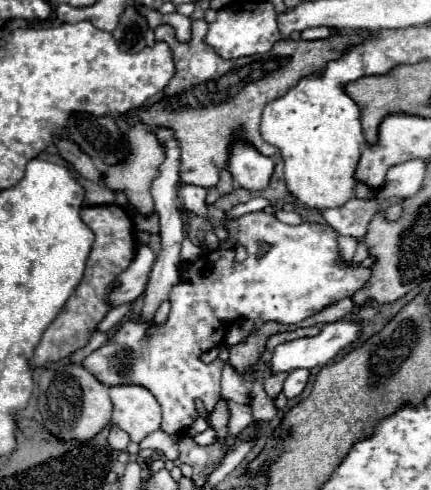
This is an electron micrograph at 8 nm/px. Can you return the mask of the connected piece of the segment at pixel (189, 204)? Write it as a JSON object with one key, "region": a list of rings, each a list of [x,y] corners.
{"region":[[[181,186],[179,188],[181,204],[189,212],[193,212],[193,214],[197,214],[201,218],[207,216],[207,202],[205,202],[205,198],[207,198],[207,190],[201,188],[201,186]]]}

